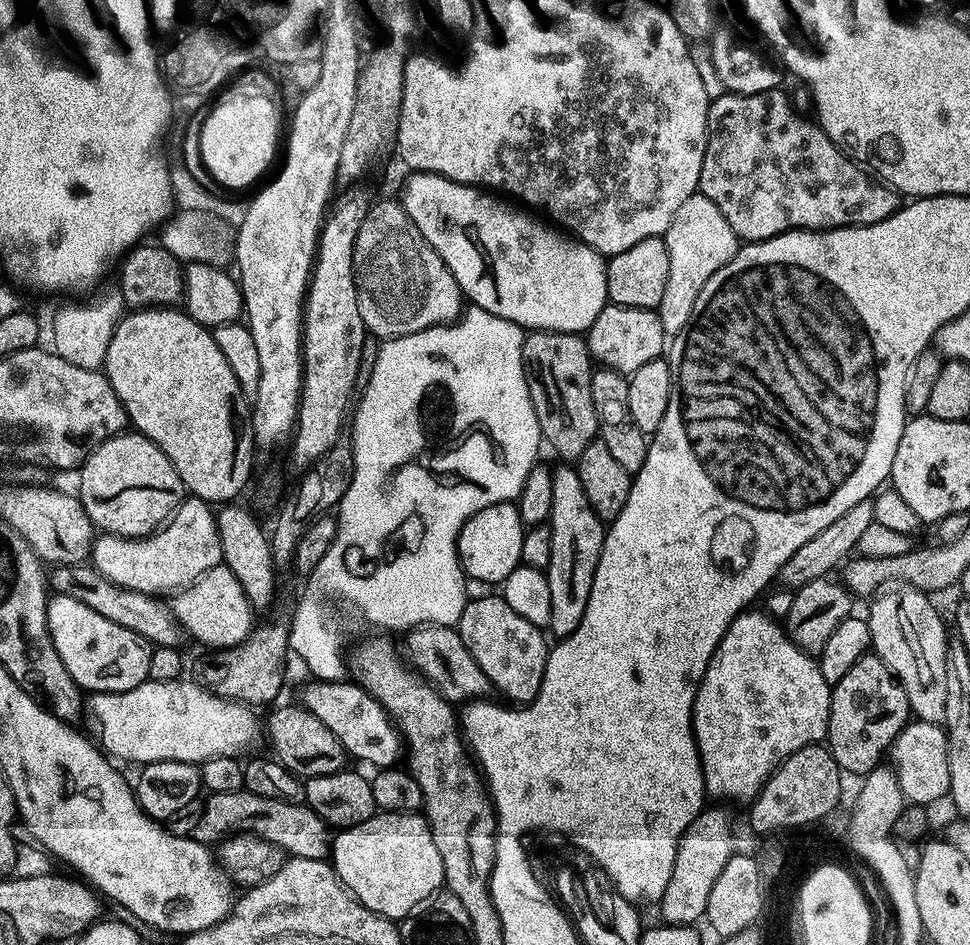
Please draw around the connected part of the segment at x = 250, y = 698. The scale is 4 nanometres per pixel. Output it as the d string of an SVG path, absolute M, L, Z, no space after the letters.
M287 615L276 616L272 624L264 628L264 632L253 631L242 642L231 648L208 650L192 664L190 679L192 683L208 689L213 696L222 696L225 700L238 700L242 704L271 705L280 687L284 684L284 655L289 655L288 629L290 620Z

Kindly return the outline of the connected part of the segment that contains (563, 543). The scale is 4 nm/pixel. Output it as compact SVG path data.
M558 466L552 468L554 482L554 502L550 506L547 518L550 530L550 562L546 569L550 582L550 622L547 631L553 632L556 638L563 638L574 634L582 622L582 614L586 614L586 602L590 602L590 590L594 586L594 574L598 570L598 558L602 554L604 545L605 521L594 514L590 502L586 502L586 492L582 490L582 482L578 478L575 467Z

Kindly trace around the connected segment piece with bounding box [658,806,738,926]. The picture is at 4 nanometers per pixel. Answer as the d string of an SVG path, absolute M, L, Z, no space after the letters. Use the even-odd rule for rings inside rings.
M705 807L696 816L692 827L685 832L678 846L678 854L674 858L674 874L670 874L670 882L666 882L666 894L658 902L660 916L665 925L683 924L695 925L695 920L705 919L708 903L710 902L710 890L714 890L714 881L726 862L737 855L736 836L732 833L732 820L728 817L727 807Z

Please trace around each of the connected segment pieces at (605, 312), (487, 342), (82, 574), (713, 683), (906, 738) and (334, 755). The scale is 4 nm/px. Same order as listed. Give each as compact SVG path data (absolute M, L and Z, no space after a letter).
M609 302L588 327L586 339L593 361L601 368L620 372L625 378L642 366L657 363L666 352L662 318L659 311L650 308L627 308Z
M468 306L463 309L462 315L453 320L451 324L440 324L436 328L427 328L421 332L415 332L409 336L400 336L397 340L390 340L381 343L381 348L376 352L376 365L372 367L372 371L367 373L366 380L368 385L364 388L364 393L360 396L360 405L356 408L356 417L351 417L350 428L352 424L352 432L350 431L350 439L352 441L352 479L348 482L348 489L344 497L340 499L338 511L340 517L335 517L336 537L332 540L331 546L328 547L328 553L318 562L318 566L310 574L312 580L312 588L320 596L337 596L340 600L345 600L348 604L353 604L366 619L372 624L377 624L377 629L388 630L384 628L404 628L403 630L411 630L422 624L447 624L449 626L459 625L462 618L462 610L470 599L468 593L469 585L466 583L464 575L464 567L460 565L460 556L456 553L456 539L462 530L464 522L468 520L478 510L486 510L486 506L494 506L495 504L506 504L514 502L520 497L522 490L522 482L526 482L526 474L530 474L530 470L538 463L536 456L542 449L542 437L540 435L540 427L538 426L538 418L534 414L534 406L530 402L530 390L526 386L526 374L522 366L522 346L524 345L525 333L520 325L510 322L506 318L498 318L494 314L490 314L486 310L475 306Z
M59 565L49 573L48 586L53 593L75 598L110 622L134 630L153 645L175 648L179 647L182 638L184 639L183 628L180 627L169 605L163 605L157 601L157 597L149 593L130 591L112 584L91 565Z
M745 610L740 613L739 616L735 616L732 619L732 625L728 627L726 630L726 634L721 638L718 642L718 646L714 650L714 654L710 658L710 662L706 666L706 670L704 671L703 678L700 679L700 683L696 686L696 697L694 698L694 706L692 707L692 733L694 734L694 738L696 739L696 749L698 750L698 754L700 755L700 766L702 768L702 774L704 775L704 790L705 793L709 797L717 796L717 801L720 802L728 802L724 800L745 800L745 802L751 802L755 800L756 796L759 792L764 789L764 784L768 779L772 776L772 772L776 769L777 766L780 765L781 760L785 760L790 754L794 754L798 750L802 750L806 746L810 746L811 744L820 744L821 741L827 737L828 734L828 715L830 714L830 702L832 701L832 688L826 682L826 678L822 678L822 670L820 669L819 663L809 653L804 652L801 648L796 645L790 639L787 634L787 631L777 621L773 620L771 616L768 615L767 612L763 610L757 610L757 612L752 612L753 610Z
M913 719L897 734L890 749L891 767L898 778L905 801L909 805L931 806L935 800L949 795L950 762L948 761L948 733L939 724Z
M303 705L273 707L271 714L265 721L266 736L276 753L277 760L293 772L305 779L334 774L345 769L348 755L344 747L332 730L327 729L321 721L303 708Z

